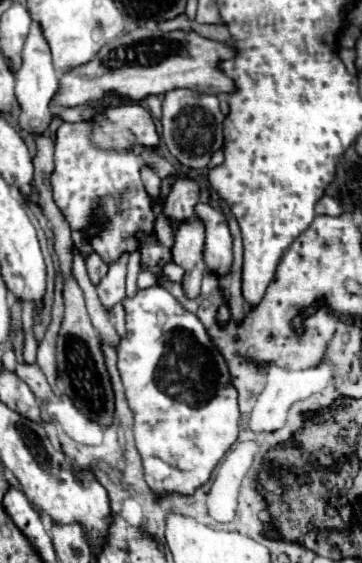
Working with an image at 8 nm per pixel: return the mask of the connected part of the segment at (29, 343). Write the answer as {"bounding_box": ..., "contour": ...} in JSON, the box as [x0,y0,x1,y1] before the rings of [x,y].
{"bounding_box":[24,331,36,363],"contour":[[[28,331],[26,333],[26,343],[24,343],[24,361],[26,363],[34,363],[36,361],[36,337],[34,337],[34,331]]]}

